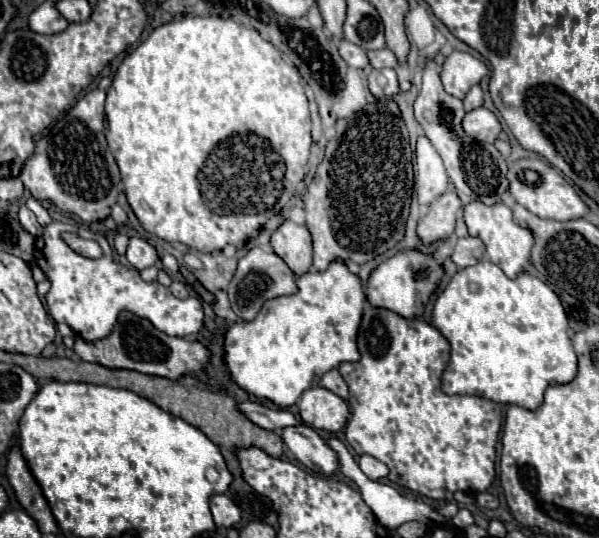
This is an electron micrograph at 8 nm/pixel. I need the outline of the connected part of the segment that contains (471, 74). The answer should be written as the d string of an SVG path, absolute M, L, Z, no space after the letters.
M454 50L442 62L442 84L446 92L456 98L464 98L470 86L478 84L488 74L488 68L482 60L474 58L472 54Z

